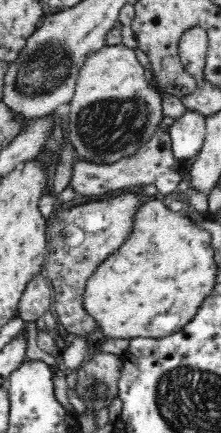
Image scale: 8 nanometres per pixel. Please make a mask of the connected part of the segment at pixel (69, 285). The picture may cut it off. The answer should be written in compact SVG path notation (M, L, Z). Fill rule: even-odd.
M124 193L104 200L86 202L60 211L53 221L51 241L47 244L47 260L43 263L44 271L52 283L54 309L58 313L57 323L61 323L66 331L75 333L77 337L87 338L86 333L92 333L96 329L92 317L88 317L88 313L84 313L82 309L84 283L110 253L114 253L124 241L128 241L134 227L136 210L143 198L134 193ZM70 227L84 231L84 239L80 245L66 245L64 231L70 231Z

